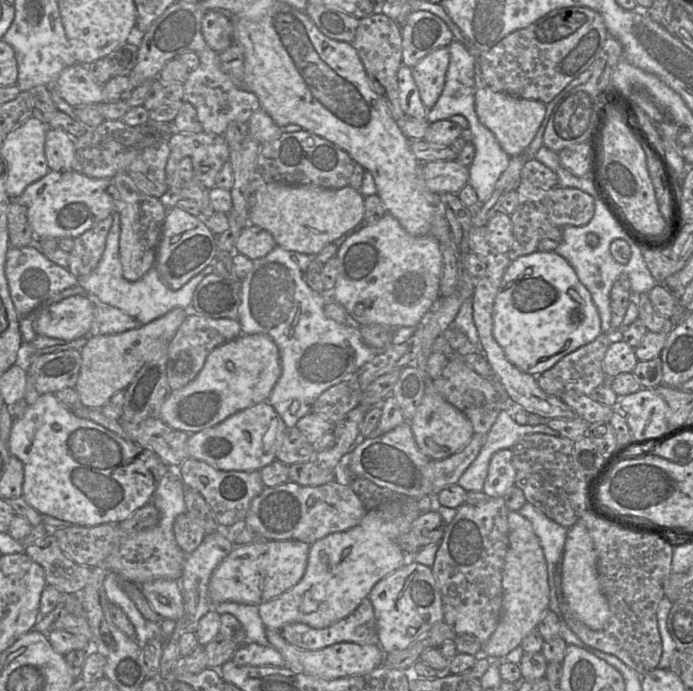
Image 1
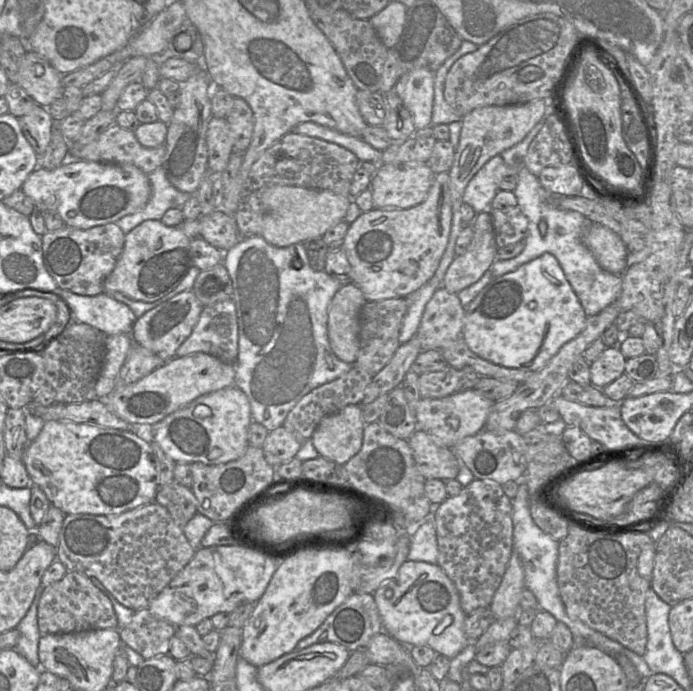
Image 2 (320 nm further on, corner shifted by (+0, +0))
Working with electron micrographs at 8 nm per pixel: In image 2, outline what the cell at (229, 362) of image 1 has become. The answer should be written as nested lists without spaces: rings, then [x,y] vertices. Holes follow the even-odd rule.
[[[206,353],[177,355],[140,380],[115,389],[105,399],[111,411],[131,425],[153,426],[201,395],[234,385],[234,364]]]

